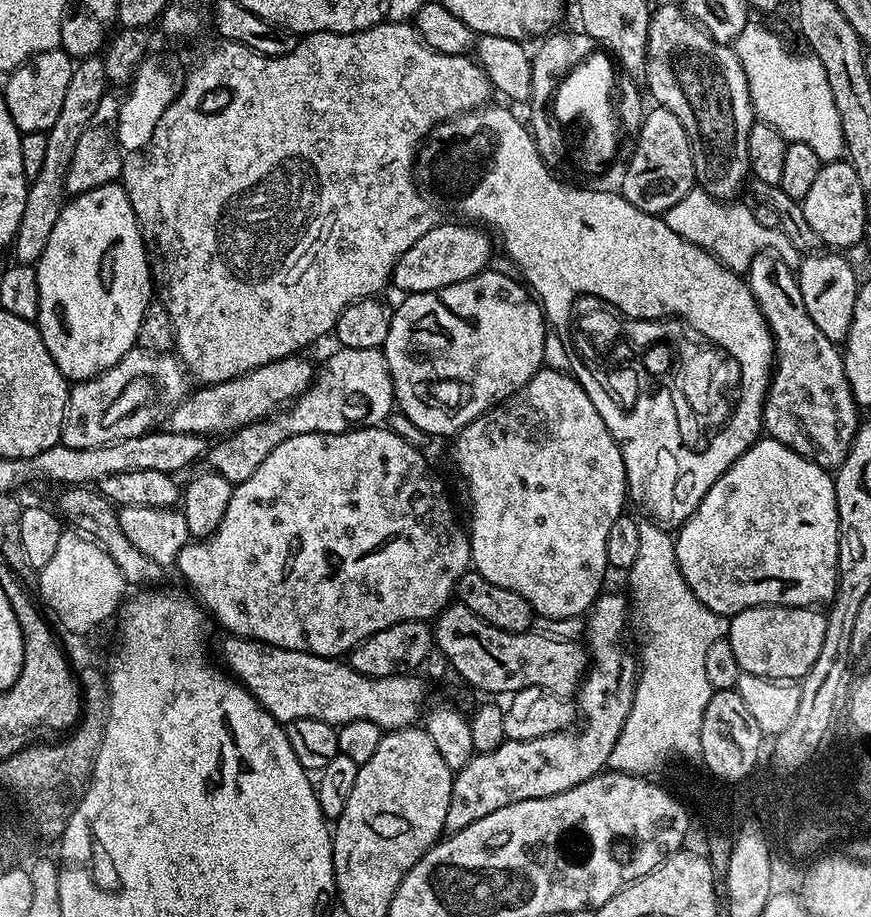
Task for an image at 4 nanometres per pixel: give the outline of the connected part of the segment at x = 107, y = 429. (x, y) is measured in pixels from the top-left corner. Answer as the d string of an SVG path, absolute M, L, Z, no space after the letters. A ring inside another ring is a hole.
M143 350L127 352L102 375L79 381L69 389L61 443L70 448L92 449L153 431L159 425L156 423L167 421L169 414L189 395L187 383L175 355Z

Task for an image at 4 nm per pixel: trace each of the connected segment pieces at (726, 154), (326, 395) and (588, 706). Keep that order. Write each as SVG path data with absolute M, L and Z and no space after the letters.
M679 3L664 4L660 9L652 12L652 21L650 22L650 30L648 31L648 66L646 69L646 81L648 80L648 88L652 91L652 96L659 107L670 110L670 114L678 117L678 122L682 122L682 130L686 130L688 141L692 143L692 157L694 158L694 166L696 167L696 184L705 188L706 191L714 198L719 200L736 200L739 192L745 191L746 185L749 183L750 171L748 165L747 139L750 137L750 130L754 123L754 113L752 111L752 99L750 98L750 90L746 86L746 74L742 70L742 66L736 57L735 47L727 44L719 44L709 32L706 31L701 24L696 23Z
M337 347L335 351L336 353L321 368L319 365L318 371L313 375L312 383L308 385L308 389L301 396L273 412L271 416L256 420L236 432L217 439L213 443L216 445L213 448L211 445L207 449L207 467L235 486L246 482L246 478L250 478L250 474L254 474L254 470L258 470L258 466L262 466L262 458L266 458L270 454L270 450L274 450L274 446L278 446L278 442L286 442L286 438L294 438L298 434L314 434L315 432L318 434L342 434L349 432L351 428L361 427L363 424L368 426L383 425L392 415L396 402L390 370L386 366L383 351L378 348L354 350L342 347Z
M607 592L596 597L586 620L590 663L578 689L578 712L582 717L578 727L533 740L505 739L504 744L494 750L477 752L453 775L445 833L466 830L470 822L478 822L478 818L486 818L486 814L494 814L494 810L502 810L502 806L562 794L562 790L570 790L608 768L610 750L614 750L626 714L630 714L638 660L633 649L631 652L624 645L624 631L630 628L629 601L616 592Z

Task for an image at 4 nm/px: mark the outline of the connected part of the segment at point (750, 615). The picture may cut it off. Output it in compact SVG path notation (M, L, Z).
M761 606L737 612L728 620L726 639L738 658L741 672L762 678L803 681L814 666L818 650L822 650L822 637L826 635L826 615L819 607L781 608Z

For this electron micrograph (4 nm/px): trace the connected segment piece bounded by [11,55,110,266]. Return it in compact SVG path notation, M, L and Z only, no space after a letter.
M99 55L85 56L73 67L70 74L70 86L66 90L66 98L62 101L62 110L49 130L46 138L46 155L42 162L42 170L38 170L38 178L28 185L26 206L22 210L22 218L18 222L16 236L11 242L13 249L20 248L19 263L35 266L42 258L42 250L46 250L46 242L50 242L50 233L54 230L54 222L58 222L58 214L64 209L66 193L64 179L68 173L74 149L78 146L78 138L82 138L82 130L90 122L94 110L98 110L98 102L109 95L110 81L106 74L106 66Z

